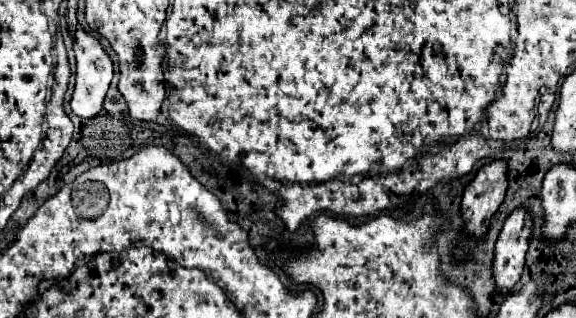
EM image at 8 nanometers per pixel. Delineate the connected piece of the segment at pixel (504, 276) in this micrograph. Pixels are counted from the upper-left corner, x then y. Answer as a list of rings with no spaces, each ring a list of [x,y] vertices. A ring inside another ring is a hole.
[[[521,208],[513,210],[503,224],[503,230],[495,244],[495,258],[491,268],[499,294],[507,294],[523,274],[531,226],[531,216]]]

